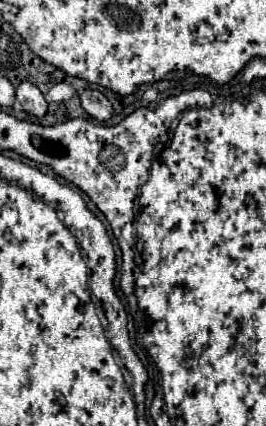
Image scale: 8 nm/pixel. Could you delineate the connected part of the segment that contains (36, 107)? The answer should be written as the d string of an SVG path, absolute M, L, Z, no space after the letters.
M28 81L20 83L16 87L16 99L20 101L22 109L28 113L28 115L34 115L34 117L44 117L46 111L48 111L48 103L44 99L44 95L40 93L40 89Z

